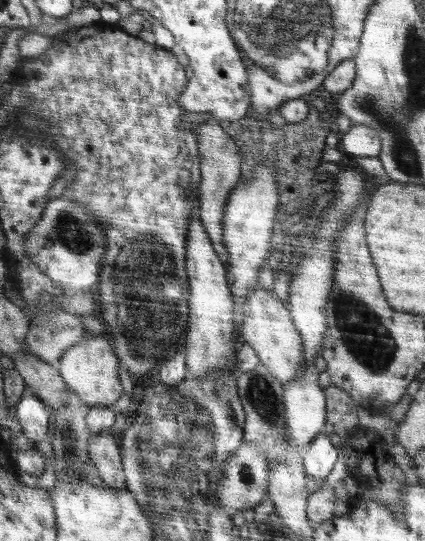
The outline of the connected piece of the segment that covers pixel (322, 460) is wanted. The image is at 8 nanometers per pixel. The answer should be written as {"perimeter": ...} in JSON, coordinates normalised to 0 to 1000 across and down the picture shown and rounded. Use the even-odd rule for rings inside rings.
{"perimeter":[[[765,800],[741,810],[713,841],[715,869],[741,887],[762,887],[798,847],[798,830],[786,826],[779,810]]]}

